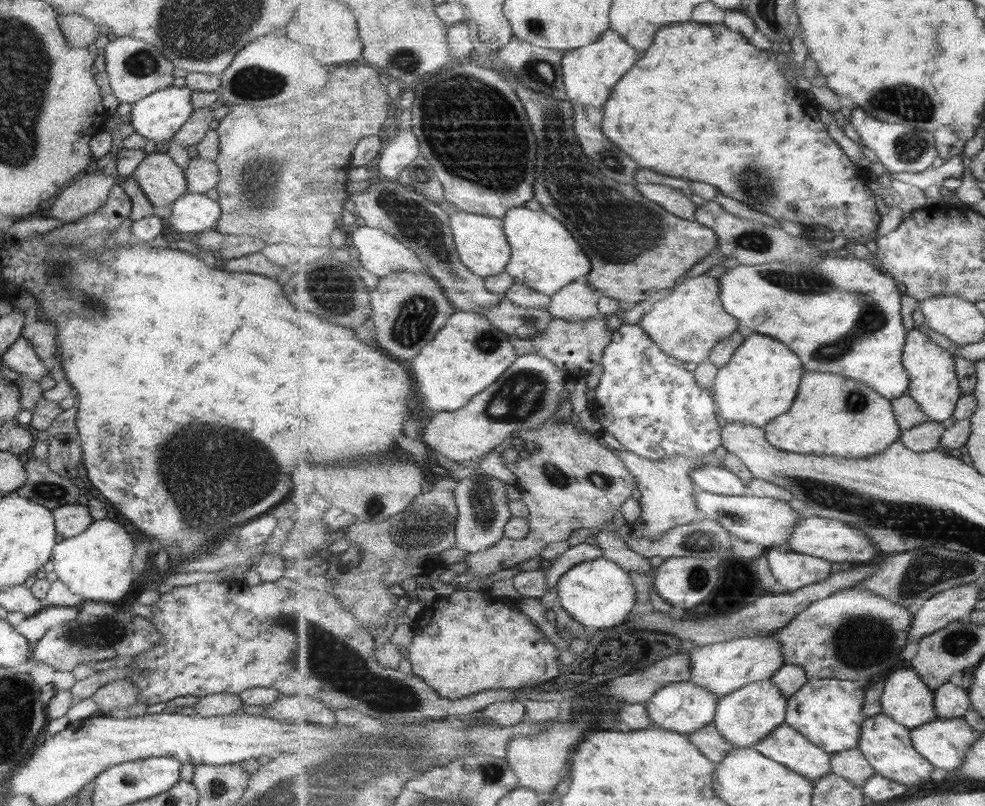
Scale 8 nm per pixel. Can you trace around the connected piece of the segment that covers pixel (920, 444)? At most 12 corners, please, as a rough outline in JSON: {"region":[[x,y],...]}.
{"region":[[929,420],[903,431],[900,442],[914,451],[942,449],[948,424]]}

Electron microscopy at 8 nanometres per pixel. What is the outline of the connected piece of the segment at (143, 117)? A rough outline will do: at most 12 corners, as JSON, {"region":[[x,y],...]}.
{"region":[[156,90],[132,104],[145,140],[169,140],[191,114],[190,90]]}

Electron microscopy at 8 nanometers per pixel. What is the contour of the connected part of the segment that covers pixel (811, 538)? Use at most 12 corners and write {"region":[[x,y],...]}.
{"region":[[808,514],[789,550],[831,562],[867,562],[878,551],[862,530]]}

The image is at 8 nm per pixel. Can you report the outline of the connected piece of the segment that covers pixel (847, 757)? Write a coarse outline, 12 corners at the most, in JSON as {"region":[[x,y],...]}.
{"region":[[859,747],[832,754],[833,773],[859,787],[876,770]]}

